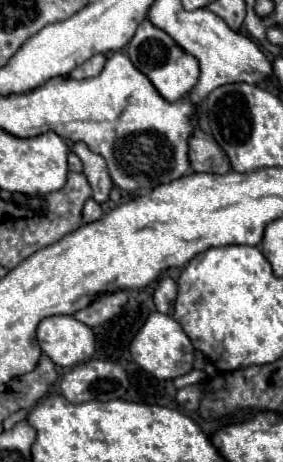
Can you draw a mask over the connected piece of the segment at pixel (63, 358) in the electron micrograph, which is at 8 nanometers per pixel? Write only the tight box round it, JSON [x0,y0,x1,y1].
[37,316,95,368]

